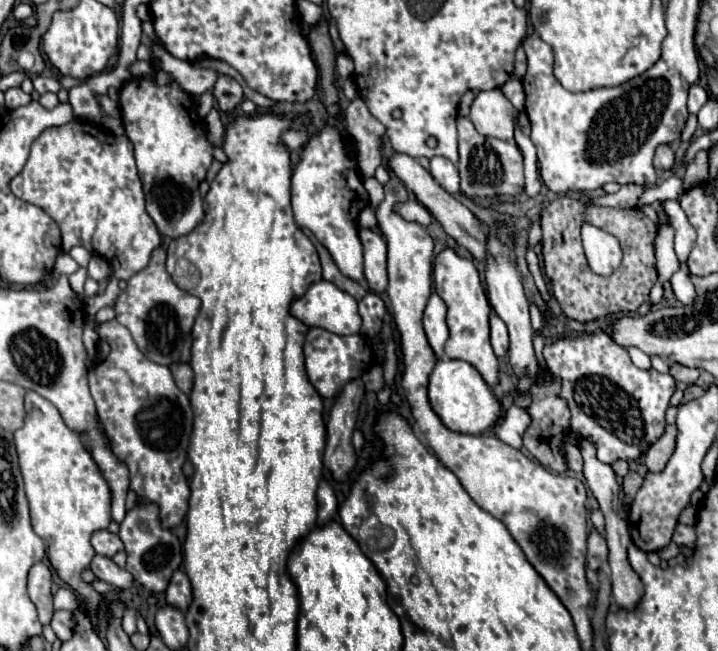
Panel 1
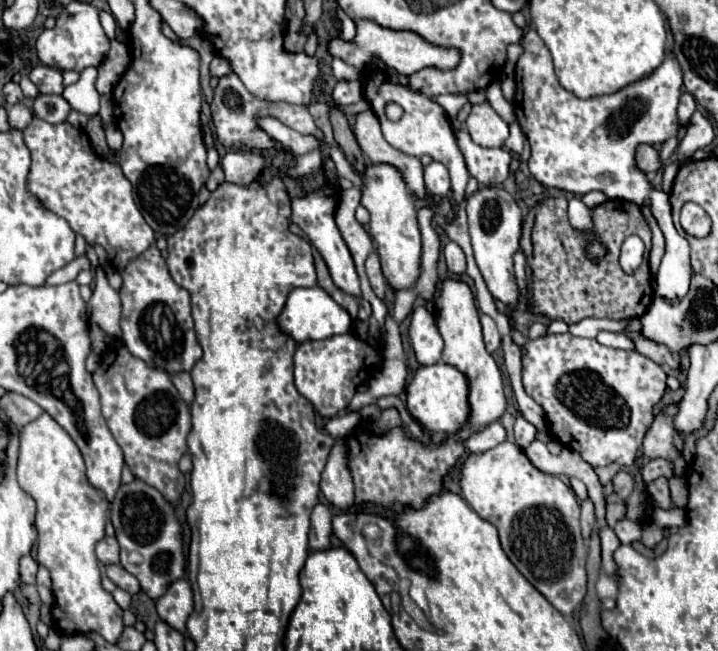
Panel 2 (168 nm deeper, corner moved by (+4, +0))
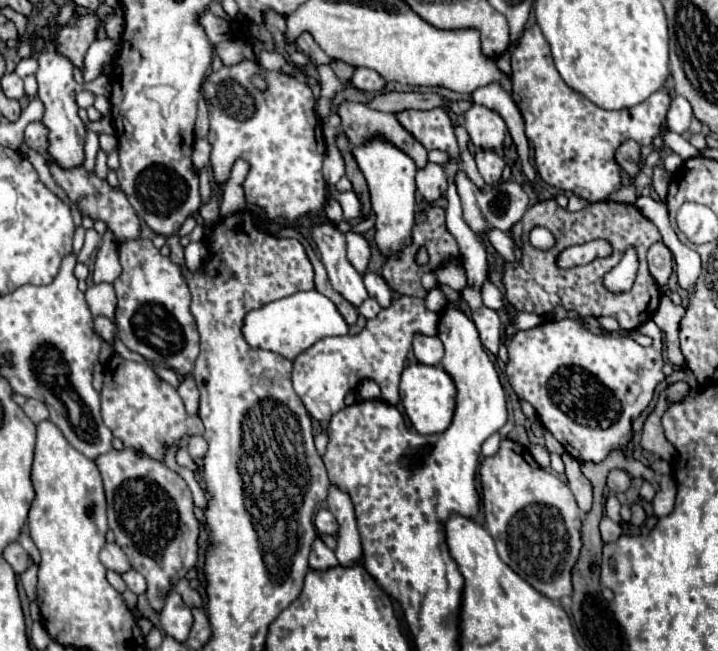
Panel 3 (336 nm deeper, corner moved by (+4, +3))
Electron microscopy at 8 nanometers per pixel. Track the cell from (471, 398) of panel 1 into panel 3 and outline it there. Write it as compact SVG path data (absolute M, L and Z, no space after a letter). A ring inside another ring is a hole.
M412 364L412 366L406 366L402 372L400 400L402 400L402 406L406 400L406 416L410 418L418 434L436 434L436 432L444 432L452 422L454 406L456 406L456 386L440 366Z

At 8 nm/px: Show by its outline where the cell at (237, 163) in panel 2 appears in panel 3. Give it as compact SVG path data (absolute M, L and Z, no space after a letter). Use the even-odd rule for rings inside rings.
M238 160L232 168L230 180L222 188L222 204L220 204L220 216L226 218L230 214L236 214L238 210L246 208L246 198L242 192L242 182L248 174L248 164L244 160Z

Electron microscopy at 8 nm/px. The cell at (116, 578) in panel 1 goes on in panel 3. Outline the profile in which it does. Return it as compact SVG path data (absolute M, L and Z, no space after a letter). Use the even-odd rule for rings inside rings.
M128 570L126 574L122 574L128 590L132 590L134 594L144 594L146 592L146 578L142 574L138 574L136 570Z

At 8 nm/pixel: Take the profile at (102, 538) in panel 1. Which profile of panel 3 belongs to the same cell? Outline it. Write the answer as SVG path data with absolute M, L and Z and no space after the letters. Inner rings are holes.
M106 544L100 552L100 562L108 568L108 570L114 570L118 574L124 574L128 572L132 566L126 558L126 554L122 552L122 548L118 544Z

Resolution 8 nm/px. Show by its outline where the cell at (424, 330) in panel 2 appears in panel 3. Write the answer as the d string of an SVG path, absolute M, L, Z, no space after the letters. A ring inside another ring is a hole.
M422 336L414 338L414 356L418 362L428 366L438 366L444 356L444 346L438 336Z

